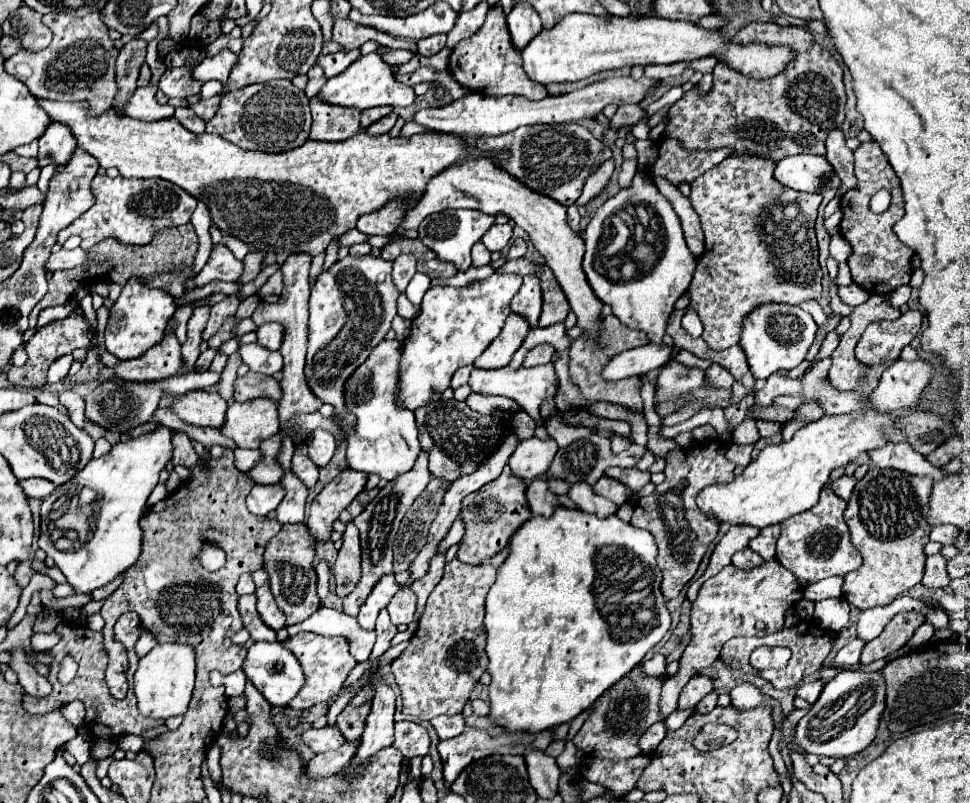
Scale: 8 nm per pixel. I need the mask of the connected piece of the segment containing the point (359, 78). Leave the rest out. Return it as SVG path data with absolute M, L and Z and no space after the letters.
M371 52L367 56L357 58L345 72L337 74L335 78L329 78L325 86L319 90L319 100L333 106L347 106L357 110L367 110L373 106L411 106L415 102L415 92L411 86L405 86L397 80L393 80L393 72L389 66L381 60L377 52Z

